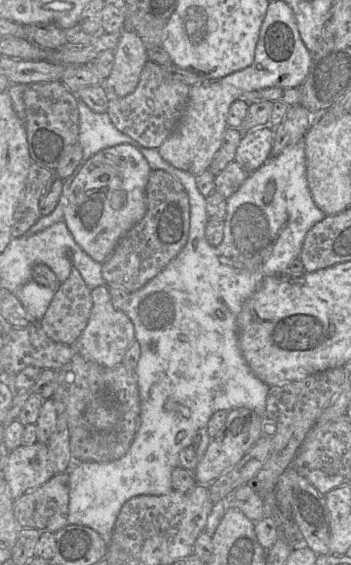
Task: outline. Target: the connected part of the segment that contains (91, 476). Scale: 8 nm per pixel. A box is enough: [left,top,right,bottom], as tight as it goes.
[62,100,326,541]

